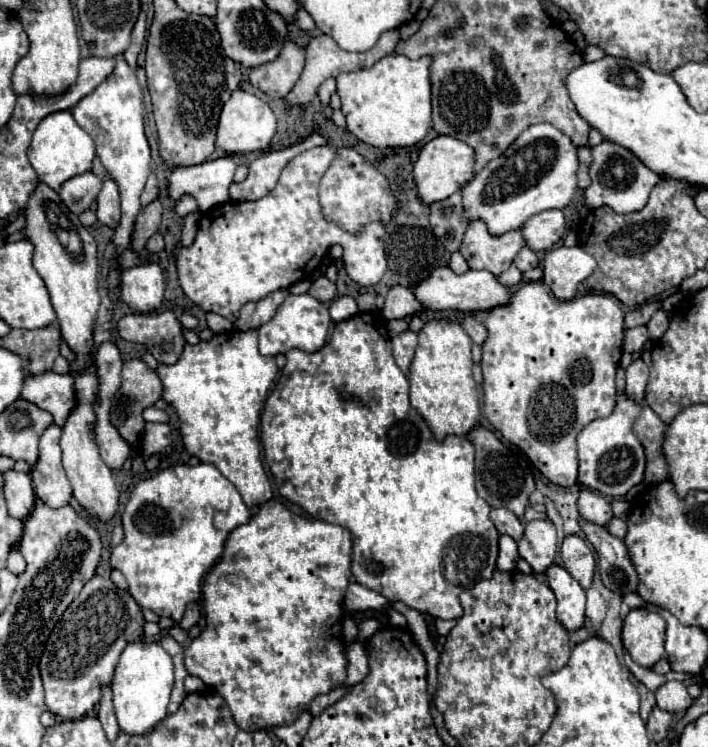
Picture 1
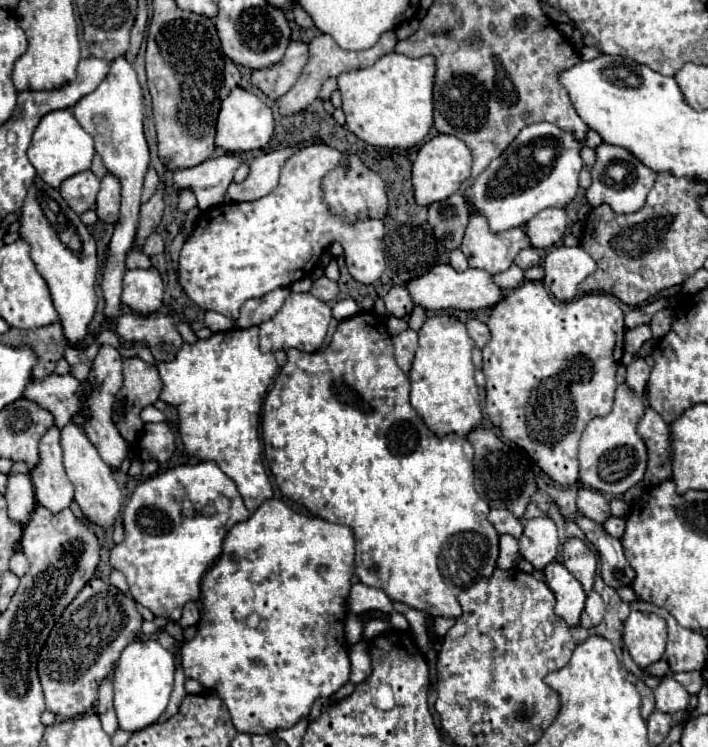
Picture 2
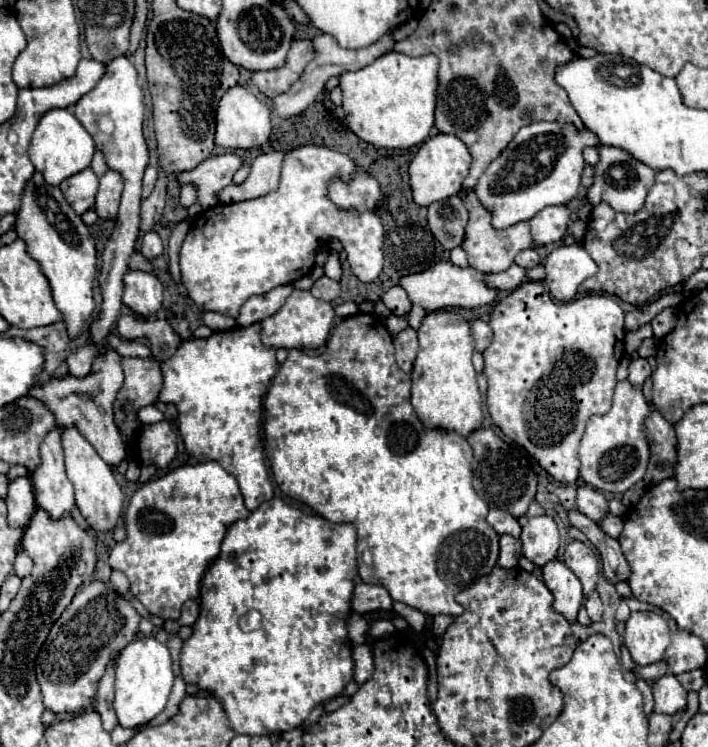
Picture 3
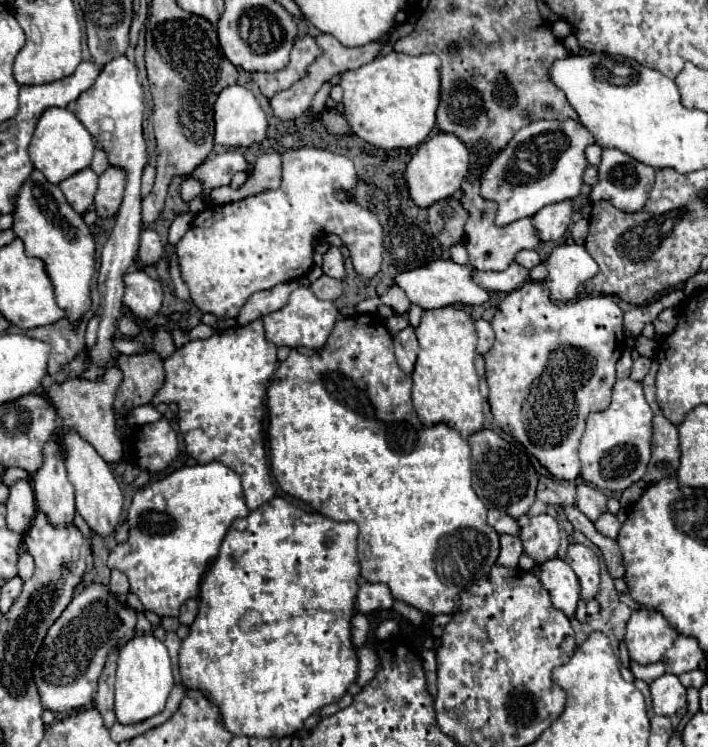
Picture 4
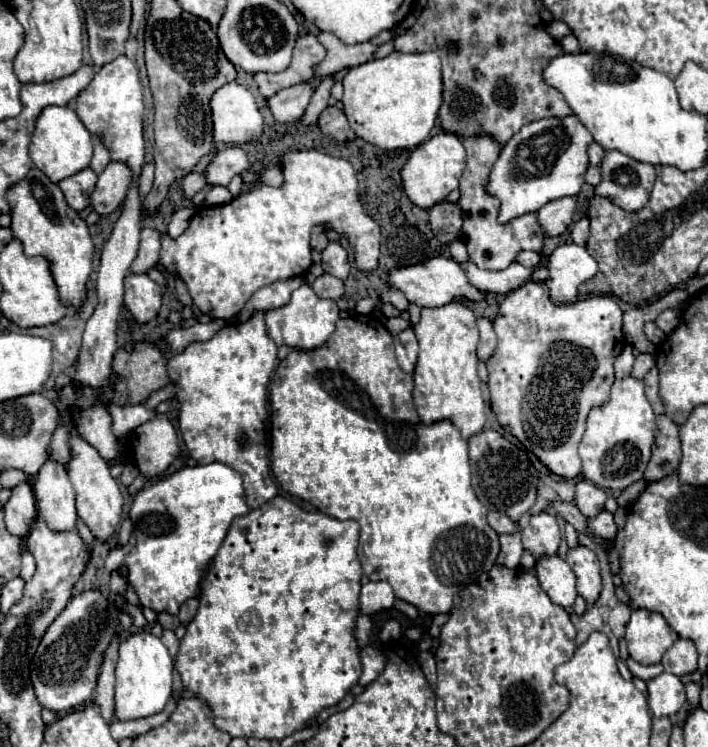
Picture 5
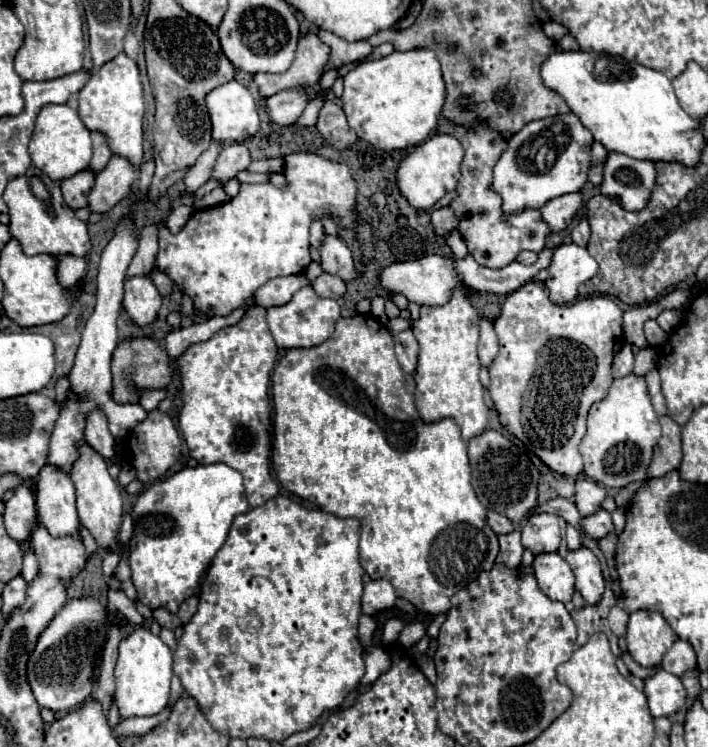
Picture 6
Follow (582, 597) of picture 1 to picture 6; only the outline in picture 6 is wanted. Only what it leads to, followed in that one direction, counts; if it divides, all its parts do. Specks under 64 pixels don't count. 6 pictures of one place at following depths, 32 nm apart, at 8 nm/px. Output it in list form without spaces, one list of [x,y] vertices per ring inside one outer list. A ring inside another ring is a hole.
[[[538,554],[534,558],[534,576],[540,590],[556,602],[568,604],[574,596],[574,574],[558,554]]]

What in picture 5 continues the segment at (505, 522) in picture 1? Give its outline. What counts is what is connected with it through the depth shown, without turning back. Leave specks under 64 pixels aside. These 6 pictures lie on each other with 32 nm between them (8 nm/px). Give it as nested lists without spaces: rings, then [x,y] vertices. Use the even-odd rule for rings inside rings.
[[[488,512],[488,524],[498,532],[498,534],[512,534],[518,532],[516,522],[510,516],[504,516],[504,512]]]

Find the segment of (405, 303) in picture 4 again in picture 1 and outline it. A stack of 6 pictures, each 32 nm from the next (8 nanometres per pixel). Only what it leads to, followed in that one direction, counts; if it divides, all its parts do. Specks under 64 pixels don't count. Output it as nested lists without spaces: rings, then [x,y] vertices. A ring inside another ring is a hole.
[[[394,286],[386,294],[386,302],[384,302],[384,308],[380,314],[386,322],[390,322],[390,320],[400,320],[400,318],[410,318],[424,310],[426,310],[426,306],[420,304],[420,300],[416,300],[416,296],[410,288]]]

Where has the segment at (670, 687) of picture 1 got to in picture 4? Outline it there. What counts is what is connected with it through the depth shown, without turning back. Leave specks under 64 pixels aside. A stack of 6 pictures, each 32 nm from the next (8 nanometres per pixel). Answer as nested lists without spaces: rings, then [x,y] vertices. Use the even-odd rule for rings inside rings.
[[[664,674],[650,684],[652,692],[652,710],[654,714],[672,716],[682,706],[686,706],[686,688],[680,684],[678,676]]]

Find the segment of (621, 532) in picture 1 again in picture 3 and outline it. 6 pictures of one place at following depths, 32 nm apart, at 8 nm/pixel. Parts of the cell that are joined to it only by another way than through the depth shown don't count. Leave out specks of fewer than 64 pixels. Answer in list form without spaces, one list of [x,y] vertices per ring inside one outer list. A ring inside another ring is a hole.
[[[608,514],[608,516],[600,522],[600,528],[602,528],[608,536],[618,538],[618,536],[620,536],[620,532],[622,532],[622,528],[624,528],[624,522],[622,522],[622,518]]]

